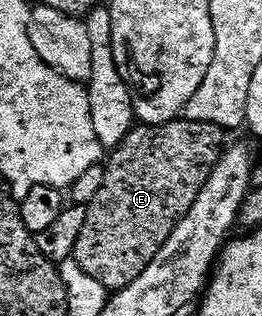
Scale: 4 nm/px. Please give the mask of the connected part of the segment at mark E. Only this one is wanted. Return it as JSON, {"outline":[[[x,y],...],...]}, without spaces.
{"outline":[[[180,118],[170,120],[168,124],[136,126],[131,129],[119,147],[110,153],[106,161],[107,173],[99,184],[91,204],[86,205],[85,227],[81,230],[81,238],[77,238],[74,259],[81,270],[95,278],[101,286],[108,290],[118,290],[129,286],[157,258],[161,246],[173,234],[173,230],[183,219],[184,214],[197,202],[205,182],[213,174],[219,159],[225,151],[223,144],[224,129],[215,124],[206,124]]]}

